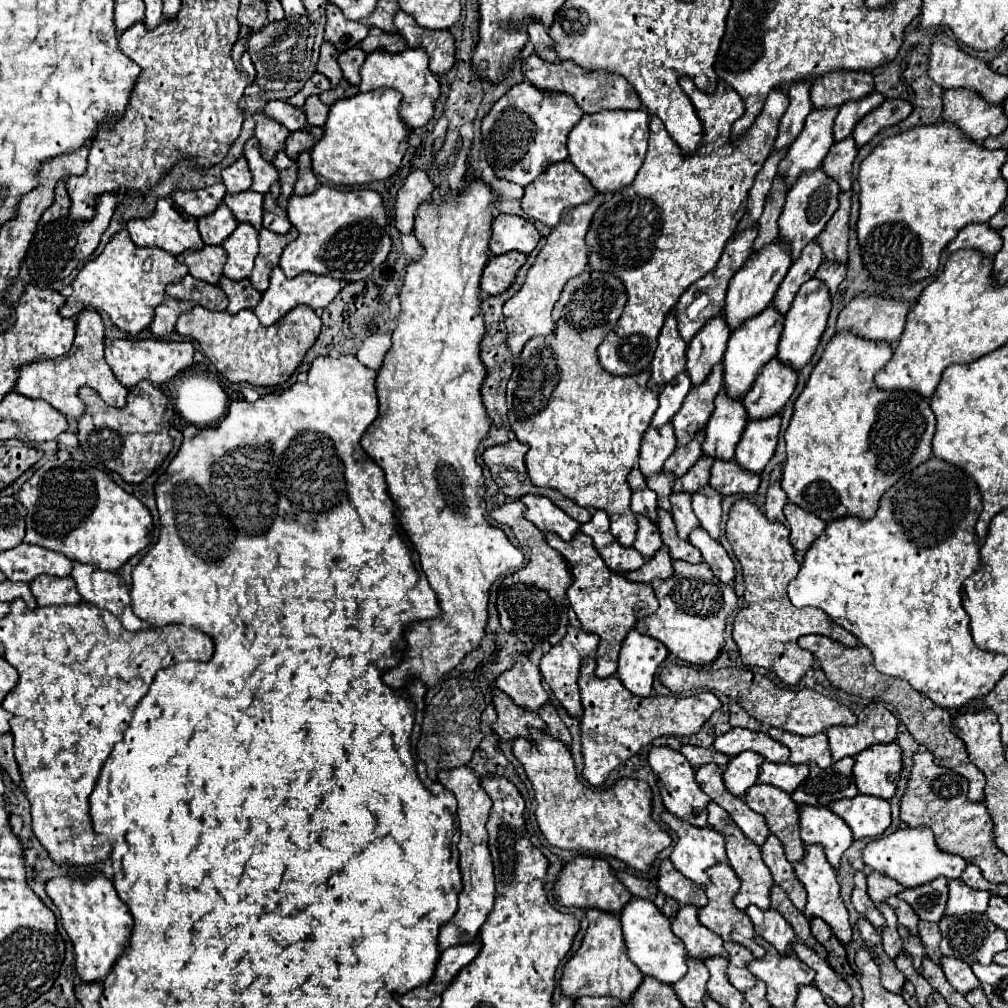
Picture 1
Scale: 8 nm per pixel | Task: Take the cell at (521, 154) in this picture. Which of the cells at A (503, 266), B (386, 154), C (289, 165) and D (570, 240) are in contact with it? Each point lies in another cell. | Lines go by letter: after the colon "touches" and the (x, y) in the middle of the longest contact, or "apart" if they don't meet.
A: apart
B: apart
C: apart
D: apart

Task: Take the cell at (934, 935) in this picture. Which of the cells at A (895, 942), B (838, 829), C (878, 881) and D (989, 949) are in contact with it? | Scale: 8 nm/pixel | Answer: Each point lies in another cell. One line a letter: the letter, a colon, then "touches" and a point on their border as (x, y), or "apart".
A: apart
B: apart
C: apart
D: touches (941, 938)

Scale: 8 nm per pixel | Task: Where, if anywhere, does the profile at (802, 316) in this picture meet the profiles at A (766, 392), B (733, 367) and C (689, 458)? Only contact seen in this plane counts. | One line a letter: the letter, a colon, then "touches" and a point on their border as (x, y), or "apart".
A: touches (786, 363)
B: touches (780, 335)
C: apart

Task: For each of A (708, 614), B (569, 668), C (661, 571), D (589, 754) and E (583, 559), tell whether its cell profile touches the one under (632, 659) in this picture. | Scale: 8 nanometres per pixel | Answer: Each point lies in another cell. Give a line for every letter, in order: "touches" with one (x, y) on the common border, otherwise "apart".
A: touches (654, 639)
B: apart
C: apart
D: touches (631, 691)
E: touches (620, 649)

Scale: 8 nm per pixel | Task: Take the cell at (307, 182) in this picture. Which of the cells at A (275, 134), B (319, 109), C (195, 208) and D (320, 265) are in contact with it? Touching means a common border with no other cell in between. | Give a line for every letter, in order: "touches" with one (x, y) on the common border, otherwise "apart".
A: apart
B: apart
C: apart
D: touches (307, 194)

